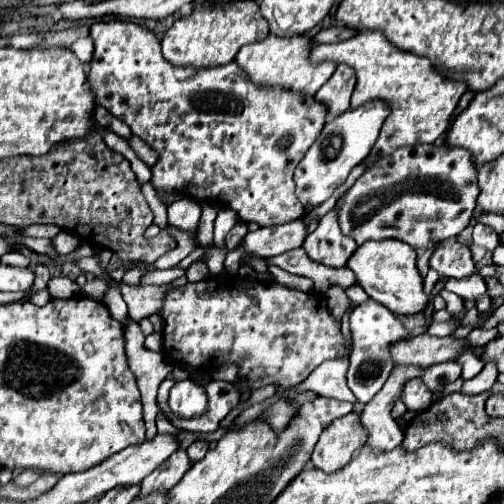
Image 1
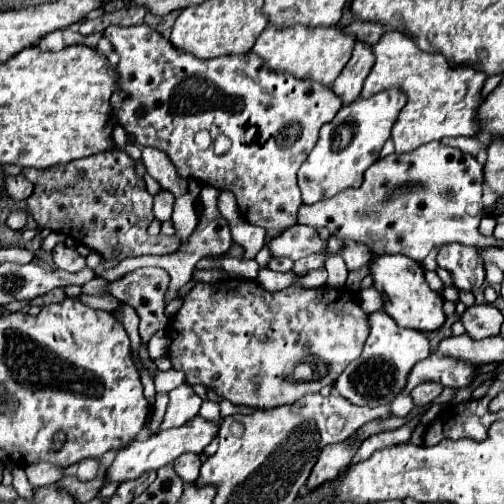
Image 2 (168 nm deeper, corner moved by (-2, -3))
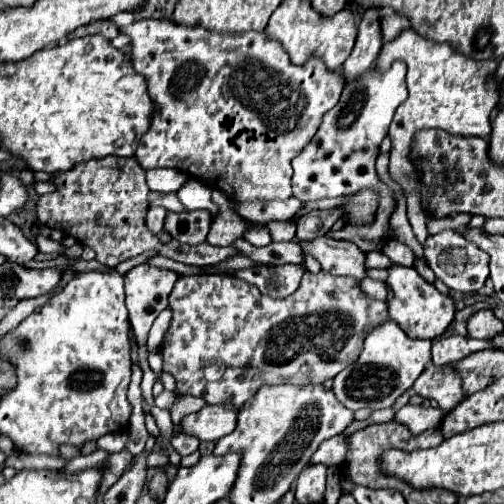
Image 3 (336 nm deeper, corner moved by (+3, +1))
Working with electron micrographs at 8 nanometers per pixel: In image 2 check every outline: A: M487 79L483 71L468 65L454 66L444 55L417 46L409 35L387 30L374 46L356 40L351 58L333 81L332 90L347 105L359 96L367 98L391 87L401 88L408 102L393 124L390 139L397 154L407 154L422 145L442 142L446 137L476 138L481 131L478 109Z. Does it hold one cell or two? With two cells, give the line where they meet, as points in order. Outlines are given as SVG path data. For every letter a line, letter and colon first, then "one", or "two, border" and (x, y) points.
A: two, border (372, 46), (374, 62), (364, 80), (361, 90), (362, 95)

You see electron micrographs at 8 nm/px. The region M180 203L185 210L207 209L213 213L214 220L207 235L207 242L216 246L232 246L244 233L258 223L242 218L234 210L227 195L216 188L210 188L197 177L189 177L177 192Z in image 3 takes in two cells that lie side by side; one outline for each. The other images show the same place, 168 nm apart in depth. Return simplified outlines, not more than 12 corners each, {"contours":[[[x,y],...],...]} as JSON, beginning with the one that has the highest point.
{"contours":[[[189,177],[177,196],[185,210],[207,209],[216,216],[212,191]],[[213,188],[218,209],[207,242],[232,246],[258,225],[238,215],[223,191]]]}

